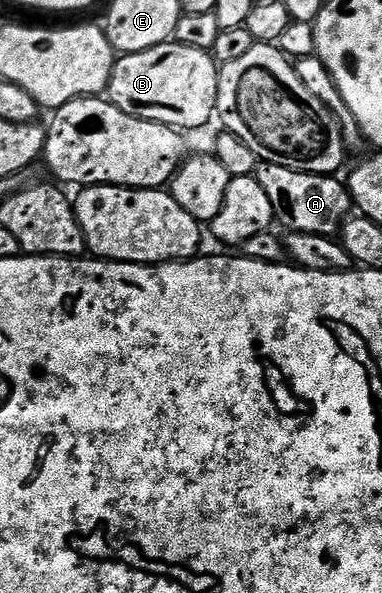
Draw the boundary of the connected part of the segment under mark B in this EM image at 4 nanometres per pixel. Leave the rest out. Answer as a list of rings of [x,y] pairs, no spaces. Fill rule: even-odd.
[[[170,40],[155,48],[147,48],[143,52],[120,55],[114,61],[107,97],[115,103],[127,116],[135,116],[143,120],[151,120],[159,124],[174,126],[176,130],[190,132],[214,121],[217,112],[217,75],[218,63],[213,61],[210,51],[199,48],[187,48],[187,44]]]

